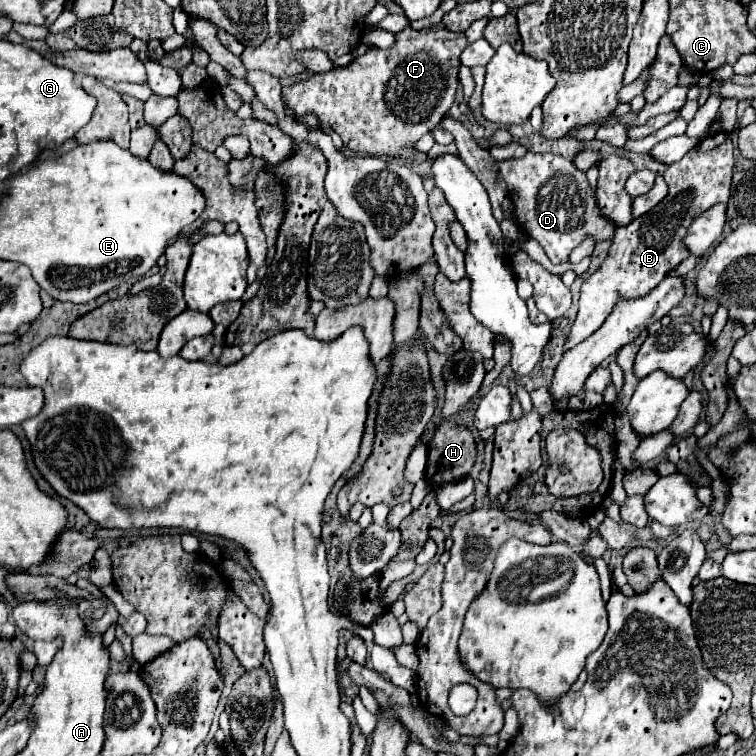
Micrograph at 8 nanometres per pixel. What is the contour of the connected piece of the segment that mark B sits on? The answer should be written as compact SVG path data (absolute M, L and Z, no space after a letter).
M719 132L715 138L701 140L693 150L689 150L683 156L683 160L667 168L665 178L669 184L667 198L645 216L633 220L627 226L617 228L607 260L595 274L591 274L583 282L577 318L567 334L565 350L571 350L581 340L589 338L595 330L599 330L619 298L631 300L647 296L681 260L689 256L683 250L681 242L683 234L699 214L703 214L717 202L729 200L731 172L733 172L733 144L729 134L723 132Z

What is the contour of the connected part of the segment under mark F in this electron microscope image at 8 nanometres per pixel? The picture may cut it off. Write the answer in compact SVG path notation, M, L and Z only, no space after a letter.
M407 26L395 34L393 48L371 48L347 68L331 68L307 82L283 88L283 98L297 116L315 112L319 122L329 124L353 152L389 154L423 162L427 156L413 150L413 144L433 130L451 108L459 84L459 56L465 46L467 38L463 32L445 28L417 32Z

